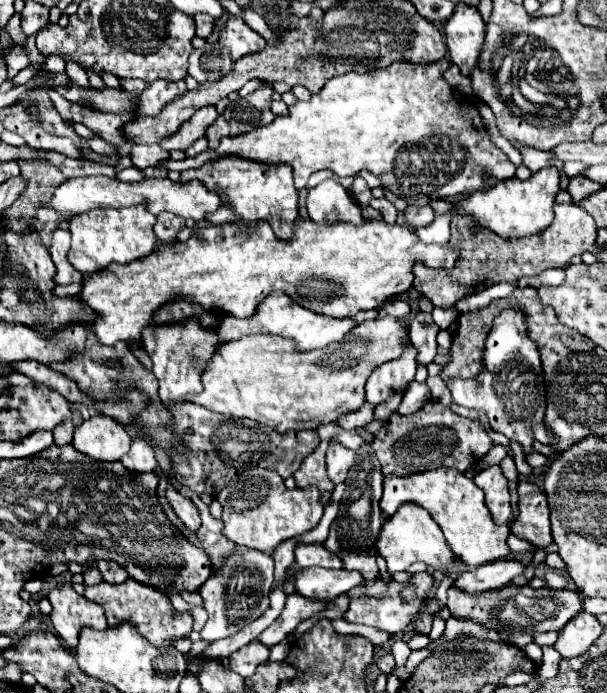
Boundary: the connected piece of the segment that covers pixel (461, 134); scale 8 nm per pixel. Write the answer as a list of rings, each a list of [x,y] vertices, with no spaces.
[[[442,58],[432,64],[392,64],[384,70],[372,70],[366,74],[348,72],[326,82],[320,94],[314,94],[310,102],[298,102],[290,108],[290,116],[276,116],[268,126],[256,128],[244,136],[224,138],[212,156],[238,154],[258,162],[286,162],[294,168],[296,188],[304,188],[308,176],[318,170],[332,170],[338,176],[356,176],[360,170],[370,170],[382,178],[382,186],[404,198],[408,204],[424,206],[436,198],[452,198],[458,194],[470,194],[474,190],[492,188],[498,180],[514,176],[516,166],[508,156],[490,140],[488,126],[482,124],[480,114],[468,104],[456,88],[444,80],[444,72],[450,68],[450,60]]]

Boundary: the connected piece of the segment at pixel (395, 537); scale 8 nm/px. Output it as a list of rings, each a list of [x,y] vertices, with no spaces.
[[[402,504],[394,516],[384,520],[376,540],[376,550],[386,560],[390,574],[404,570],[404,562],[424,562],[434,570],[450,570],[456,562],[438,524],[430,516],[430,512],[418,504]]]

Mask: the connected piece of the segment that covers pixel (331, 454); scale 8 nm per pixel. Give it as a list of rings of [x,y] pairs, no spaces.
[[[330,440],[330,448],[326,452],[326,464],[328,464],[328,478],[332,480],[334,486],[346,480],[348,468],[354,464],[354,458],[356,458],[354,450],[346,450],[336,440]]]

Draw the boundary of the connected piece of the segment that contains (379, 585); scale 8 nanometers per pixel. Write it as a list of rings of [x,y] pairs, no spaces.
[[[378,578],[378,580],[372,580],[372,582],[368,582],[366,586],[356,586],[356,588],[352,588],[352,590],[350,590],[350,598],[354,598],[354,596],[360,596],[360,594],[384,596],[384,592],[386,592],[386,582]]]

